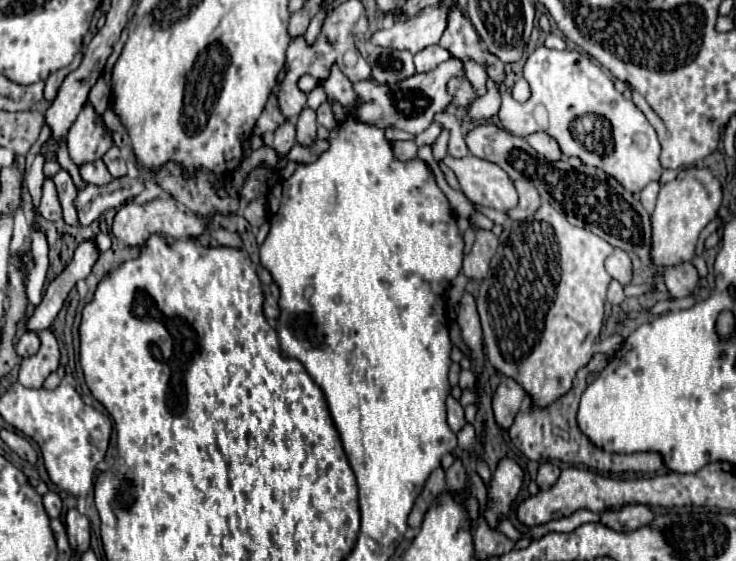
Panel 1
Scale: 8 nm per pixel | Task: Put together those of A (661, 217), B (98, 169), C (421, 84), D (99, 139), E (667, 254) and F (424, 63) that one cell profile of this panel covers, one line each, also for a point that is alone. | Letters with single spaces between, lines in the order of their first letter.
A E
B
C
D
F

